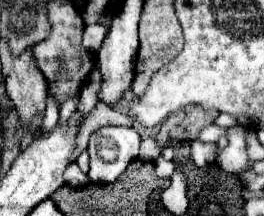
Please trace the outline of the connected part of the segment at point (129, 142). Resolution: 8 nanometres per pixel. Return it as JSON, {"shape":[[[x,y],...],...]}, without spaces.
{"shape":[[[102,127],[88,143],[90,171],[94,183],[112,183],[138,157],[140,135],[132,127]]]}

